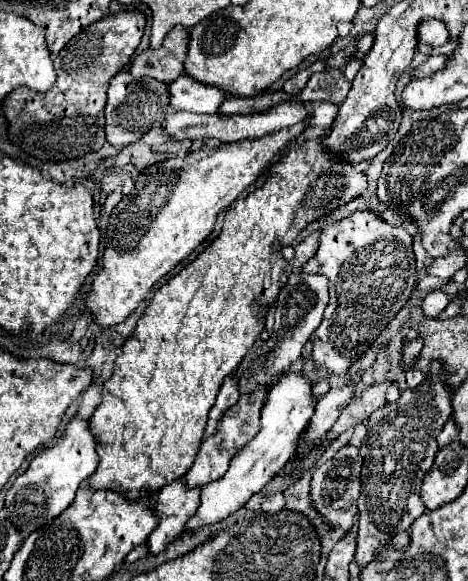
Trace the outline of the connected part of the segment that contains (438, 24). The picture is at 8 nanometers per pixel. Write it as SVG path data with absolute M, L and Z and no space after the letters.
M427 20L419 26L419 42L431 44L433 48L445 44L449 40L449 30L441 20Z

